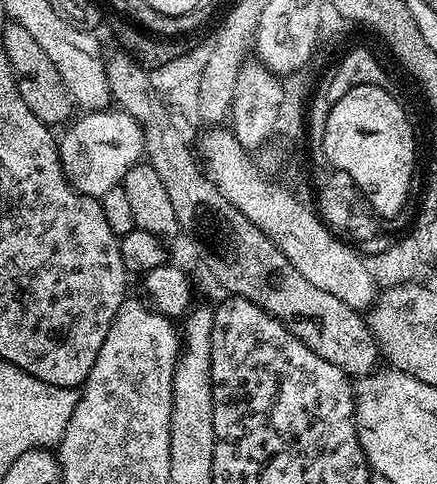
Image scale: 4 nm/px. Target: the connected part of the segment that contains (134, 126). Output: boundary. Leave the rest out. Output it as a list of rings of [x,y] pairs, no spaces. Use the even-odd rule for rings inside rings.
[[[102,109],[100,111],[85,111],[80,117],[74,118],[64,128],[65,136],[60,136],[59,150],[61,152],[61,164],[67,181],[79,193],[100,197],[107,193],[107,189],[118,186],[124,180],[127,172],[136,163],[142,162],[145,155],[145,134],[135,117],[120,109]]]

